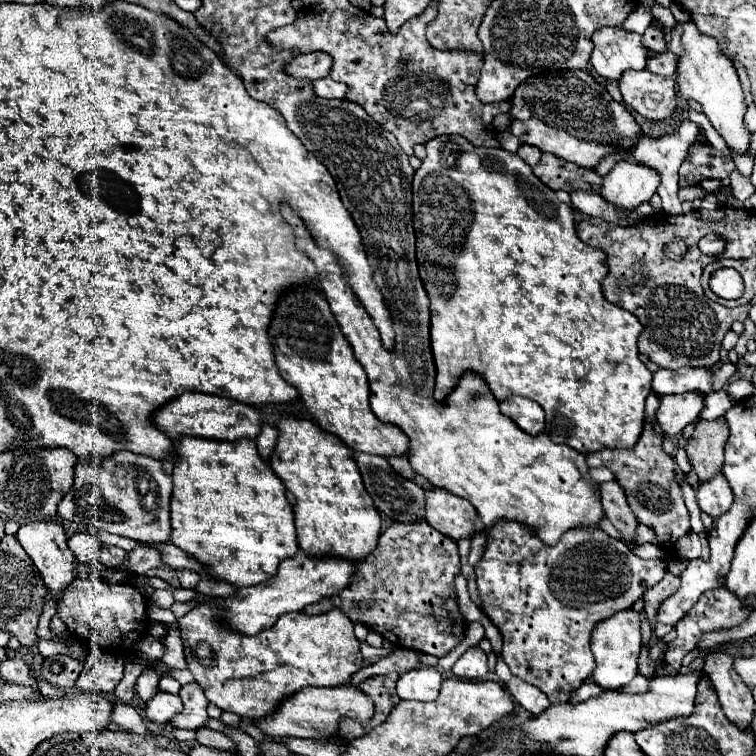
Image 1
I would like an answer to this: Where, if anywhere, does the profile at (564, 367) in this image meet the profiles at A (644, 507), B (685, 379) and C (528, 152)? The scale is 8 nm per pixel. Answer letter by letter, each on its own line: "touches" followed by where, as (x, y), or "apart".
A: touches (637, 440)
B: touches (651, 384)
C: touches (523, 160)

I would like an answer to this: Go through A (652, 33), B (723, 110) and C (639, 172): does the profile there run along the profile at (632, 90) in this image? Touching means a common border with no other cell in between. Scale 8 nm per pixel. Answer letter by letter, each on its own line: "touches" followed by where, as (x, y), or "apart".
A: apart
B: touches (677, 87)
C: apart

